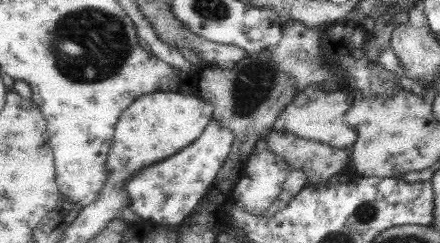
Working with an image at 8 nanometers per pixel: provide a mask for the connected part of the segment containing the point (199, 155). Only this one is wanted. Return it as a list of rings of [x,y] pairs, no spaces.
[[[211,121],[204,133],[187,148],[156,164],[147,166],[127,178],[122,189],[126,194],[129,209],[144,220],[165,226],[179,226],[187,222],[198,204],[209,194],[216,183],[220,169],[232,152],[236,138],[232,132],[221,128],[217,121]]]

